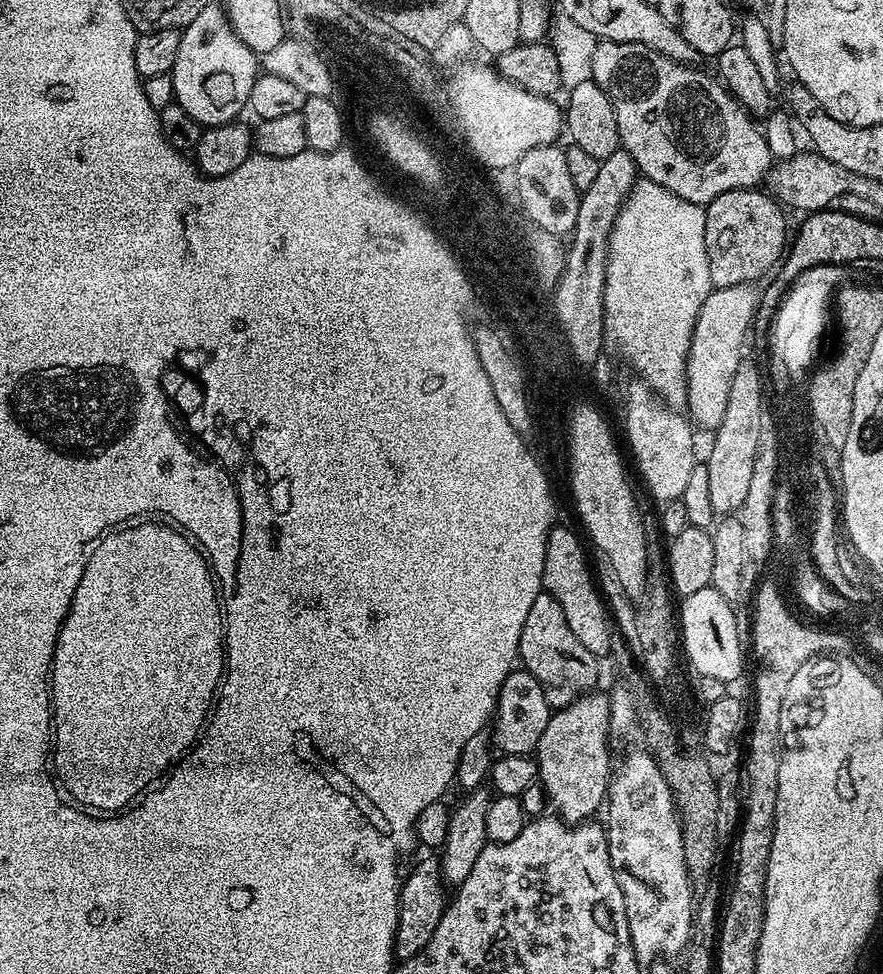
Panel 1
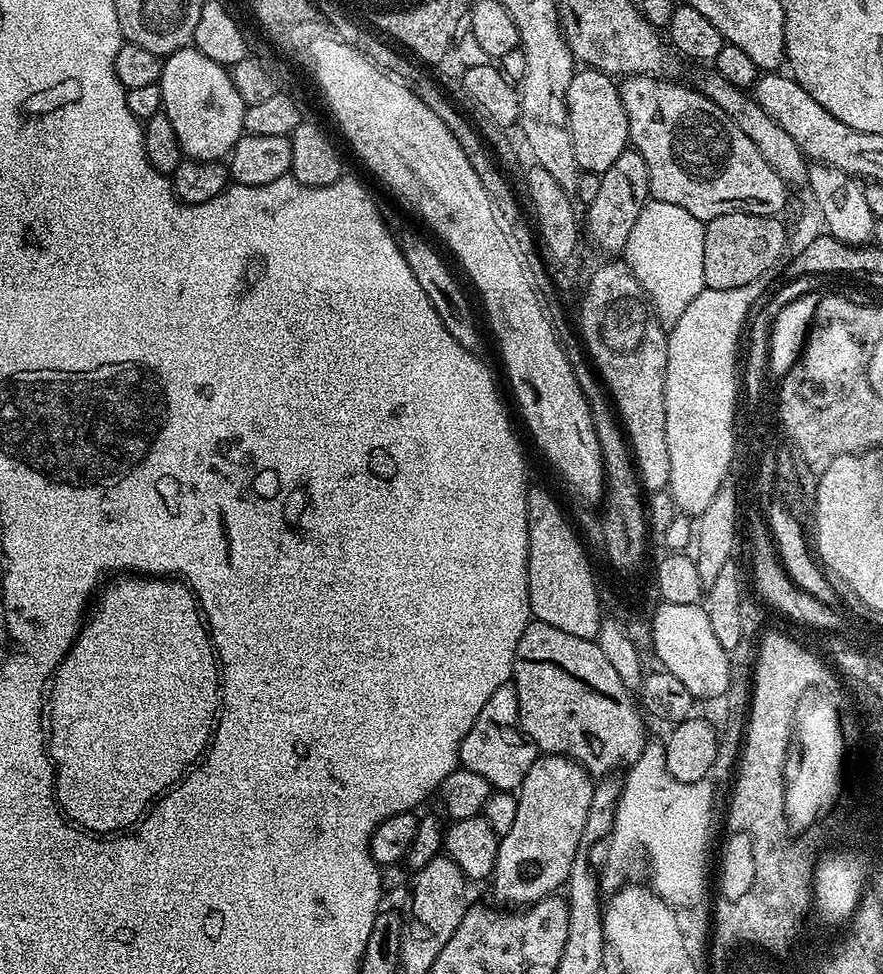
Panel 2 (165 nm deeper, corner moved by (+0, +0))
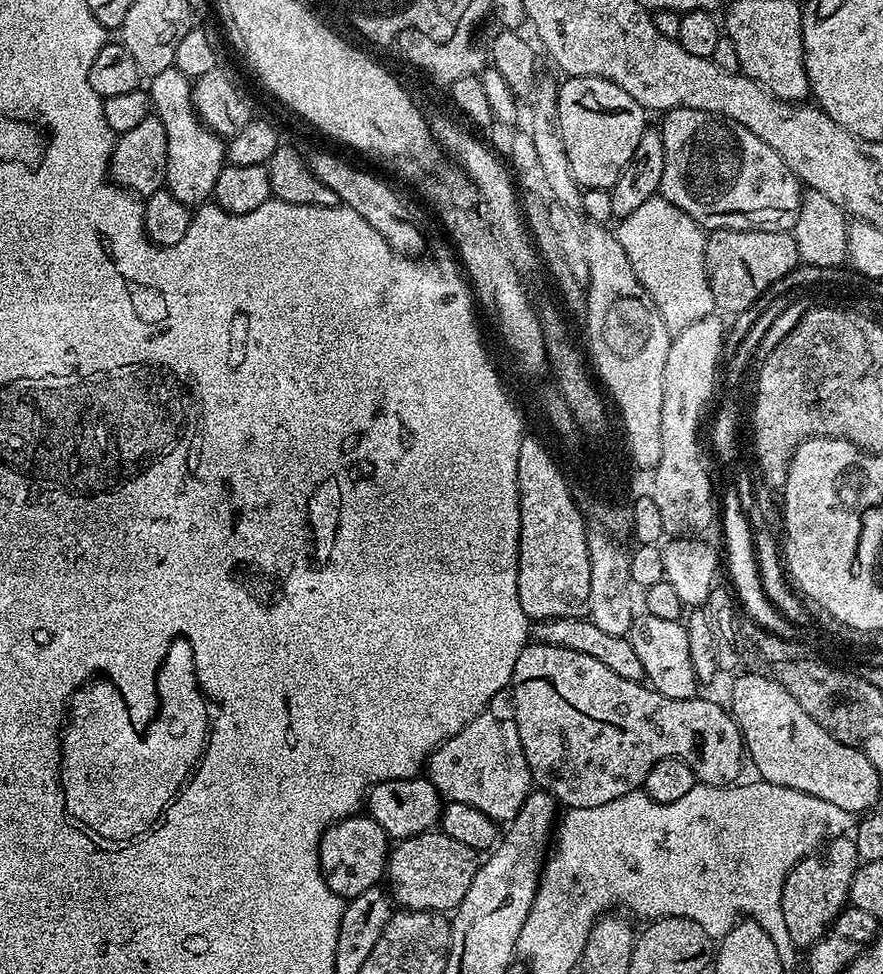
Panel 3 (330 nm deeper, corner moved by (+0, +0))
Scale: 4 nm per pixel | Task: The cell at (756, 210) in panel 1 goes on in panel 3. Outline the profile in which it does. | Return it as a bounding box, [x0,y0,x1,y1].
[704,228,800,314]

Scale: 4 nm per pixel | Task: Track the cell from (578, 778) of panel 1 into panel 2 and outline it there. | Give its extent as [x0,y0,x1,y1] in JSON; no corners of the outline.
[490,754,594,906]

